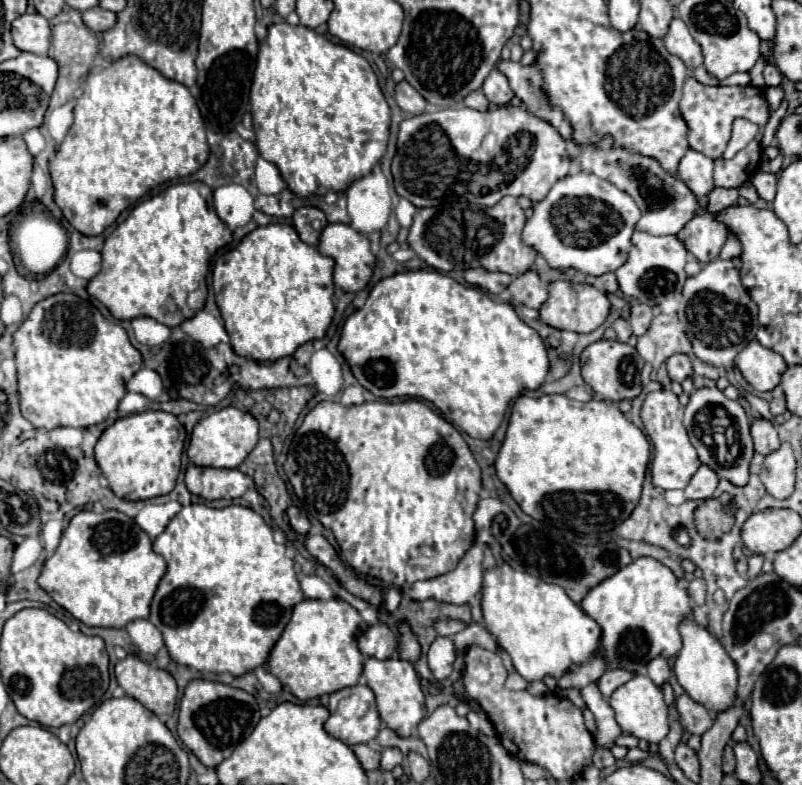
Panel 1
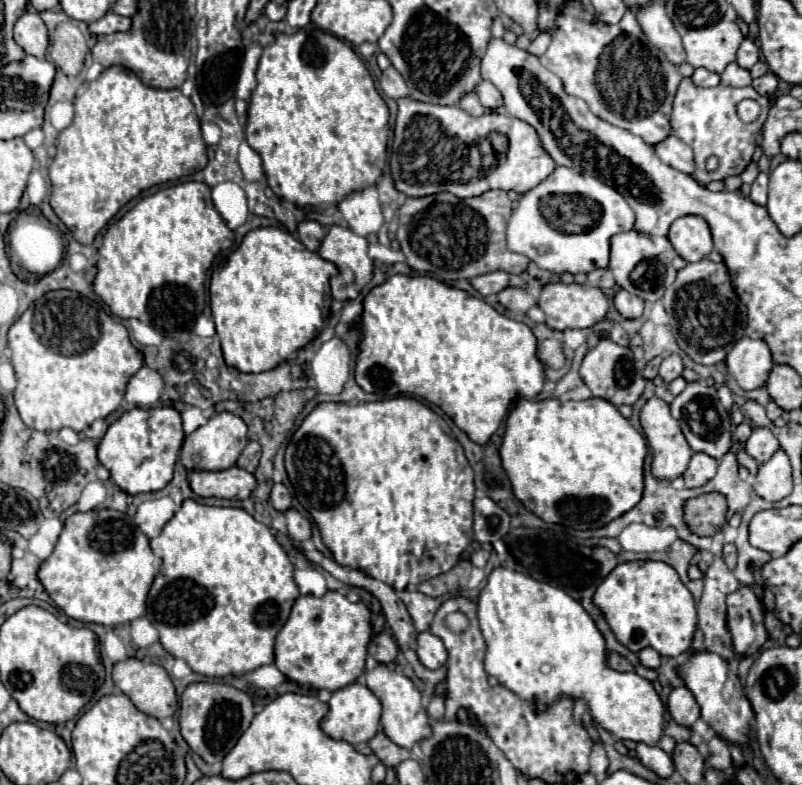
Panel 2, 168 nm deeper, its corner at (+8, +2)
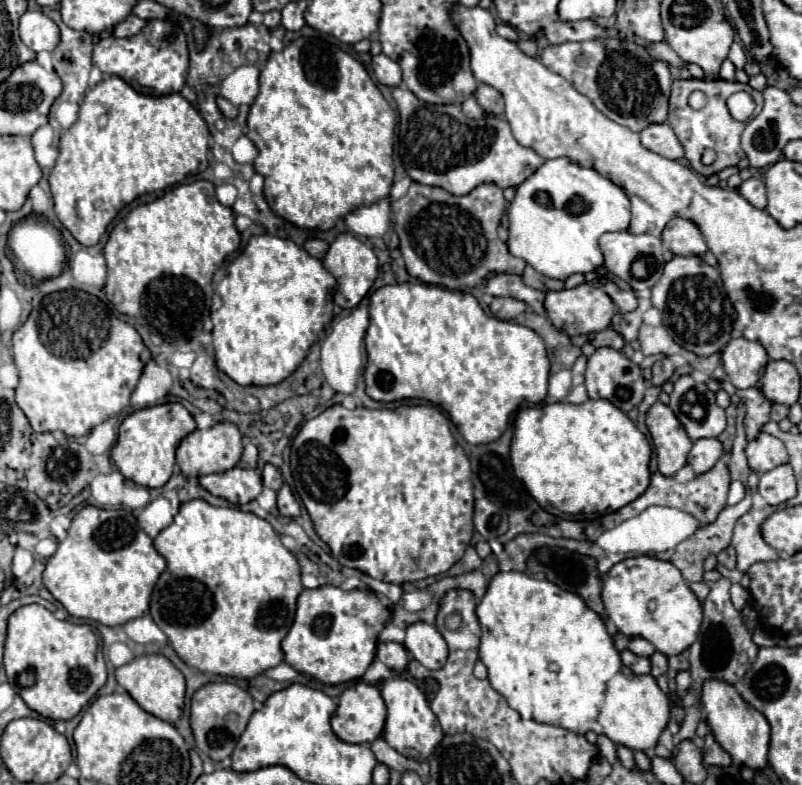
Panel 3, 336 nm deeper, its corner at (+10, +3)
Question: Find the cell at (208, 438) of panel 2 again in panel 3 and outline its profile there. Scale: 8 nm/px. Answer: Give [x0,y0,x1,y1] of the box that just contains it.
[177,421,243,477]

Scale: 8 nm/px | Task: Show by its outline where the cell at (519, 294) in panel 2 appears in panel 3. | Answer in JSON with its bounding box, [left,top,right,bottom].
[489,297,527,319]

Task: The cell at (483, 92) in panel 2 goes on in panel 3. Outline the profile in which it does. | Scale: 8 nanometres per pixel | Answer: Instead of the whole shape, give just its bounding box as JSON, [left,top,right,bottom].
[475,83,503,115]

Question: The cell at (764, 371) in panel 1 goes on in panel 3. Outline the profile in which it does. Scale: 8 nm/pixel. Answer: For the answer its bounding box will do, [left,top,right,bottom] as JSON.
[723,337,767,389]

